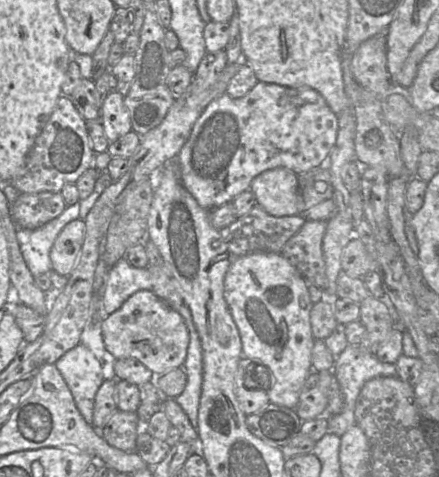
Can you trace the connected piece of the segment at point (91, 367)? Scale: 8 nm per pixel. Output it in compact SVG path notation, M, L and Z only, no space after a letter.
M78 344L54 365L70 389L81 415L92 425L95 397L105 381L99 361L87 347Z

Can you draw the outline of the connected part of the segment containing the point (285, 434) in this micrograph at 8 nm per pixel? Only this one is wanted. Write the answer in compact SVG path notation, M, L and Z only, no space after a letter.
M273 403L246 417L246 425L252 434L278 448L301 432L302 423L296 409Z

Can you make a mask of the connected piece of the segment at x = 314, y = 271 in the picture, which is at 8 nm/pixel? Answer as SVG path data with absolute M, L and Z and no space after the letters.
M306 220L284 245L281 254L297 269L308 284L325 291L328 287L323 238L328 221Z

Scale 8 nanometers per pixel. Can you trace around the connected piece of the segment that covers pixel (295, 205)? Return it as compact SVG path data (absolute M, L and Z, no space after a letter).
M279 167L262 172L252 180L250 190L255 195L257 205L271 216L304 213L298 175L289 169Z

